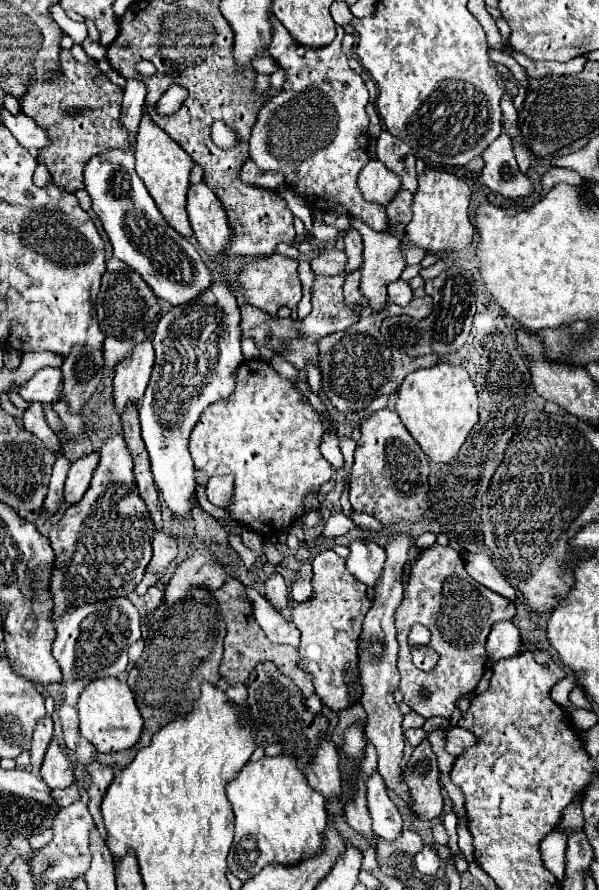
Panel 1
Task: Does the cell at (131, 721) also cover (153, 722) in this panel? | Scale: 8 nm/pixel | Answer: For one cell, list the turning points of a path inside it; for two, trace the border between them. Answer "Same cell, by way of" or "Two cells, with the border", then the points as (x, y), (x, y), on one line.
Two cells, with the border (96, 751), (104, 754), (126, 751), (128, 748), (134, 747), (140, 739), (143, 730), (143, 718), (136, 704), (134, 693), (130, 690), (126, 680)

